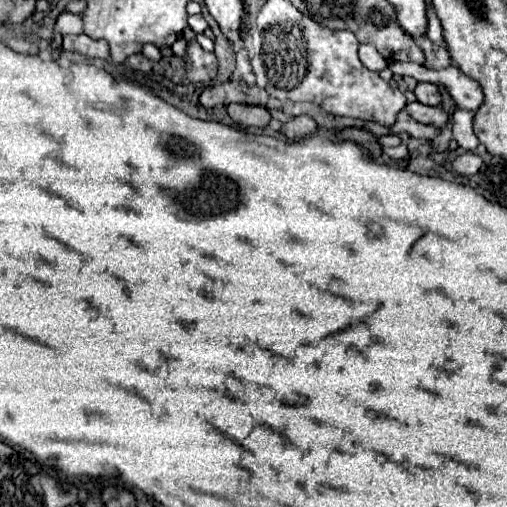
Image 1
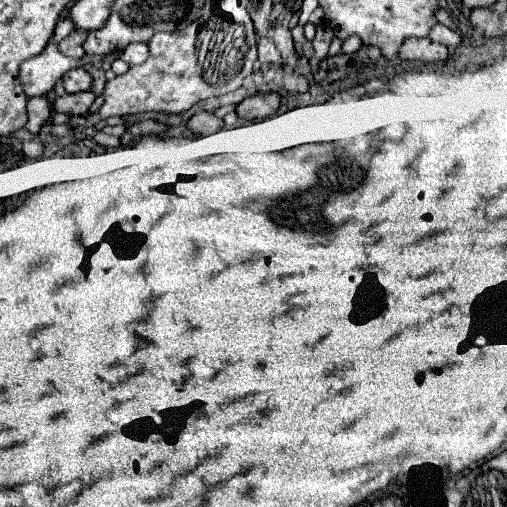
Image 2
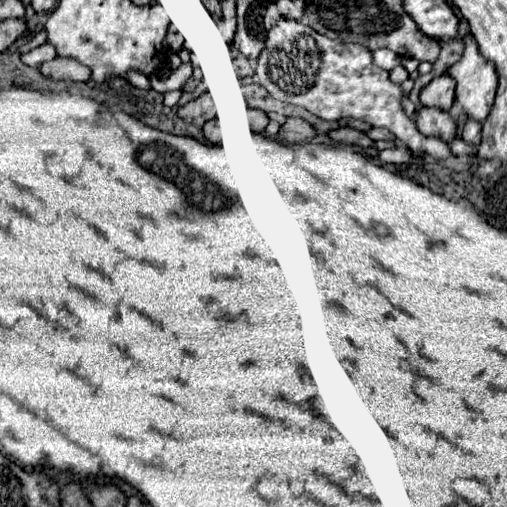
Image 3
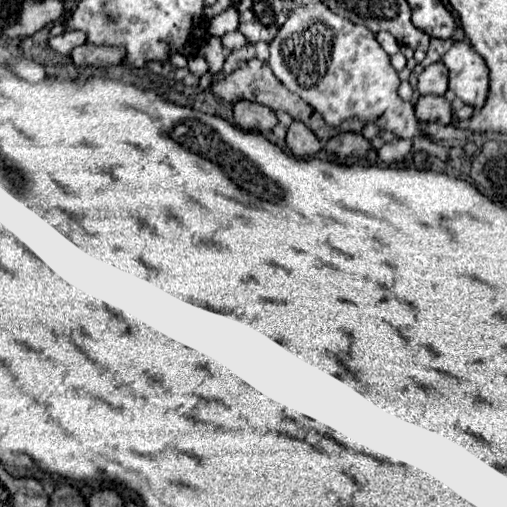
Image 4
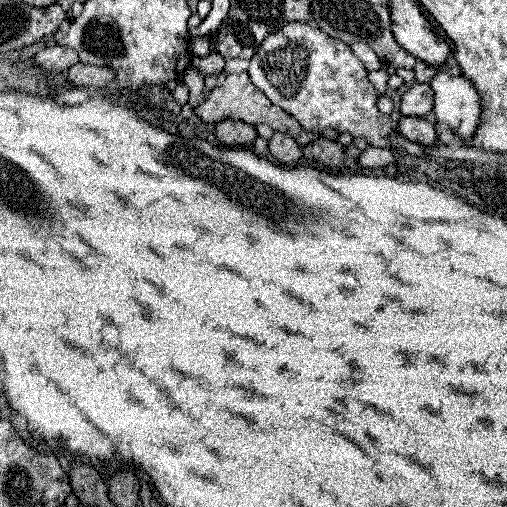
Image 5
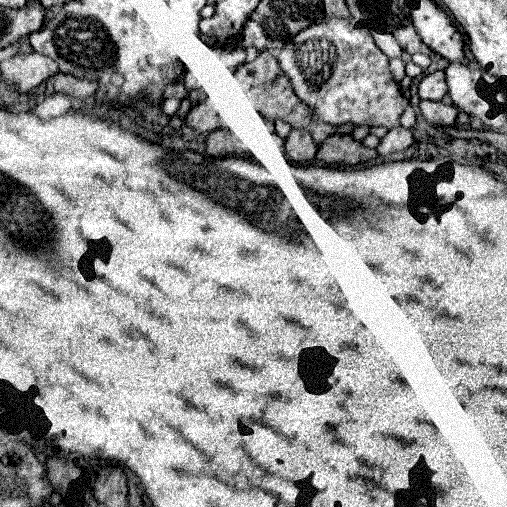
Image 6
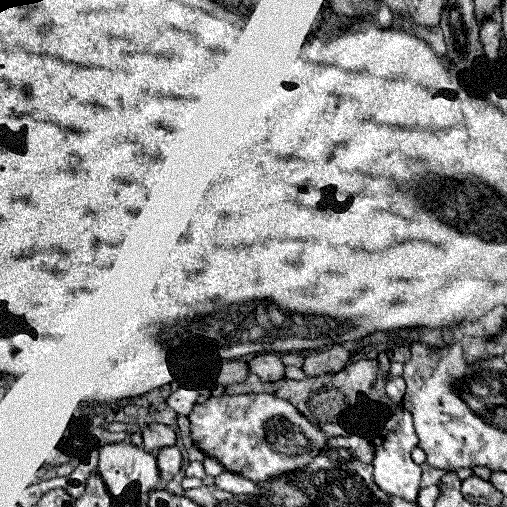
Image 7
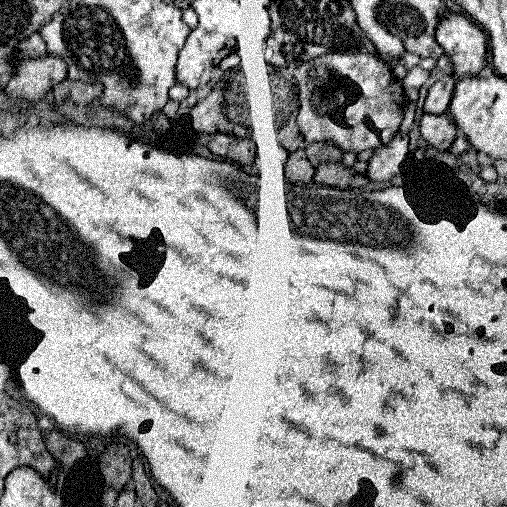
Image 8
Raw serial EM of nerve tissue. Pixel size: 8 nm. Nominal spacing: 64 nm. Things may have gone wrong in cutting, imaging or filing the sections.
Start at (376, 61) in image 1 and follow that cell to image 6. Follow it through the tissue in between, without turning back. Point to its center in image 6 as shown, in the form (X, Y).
(389, 45)

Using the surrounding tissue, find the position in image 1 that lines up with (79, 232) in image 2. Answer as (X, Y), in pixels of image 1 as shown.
(423, 223)

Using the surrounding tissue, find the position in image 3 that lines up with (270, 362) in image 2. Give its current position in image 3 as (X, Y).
(228, 359)

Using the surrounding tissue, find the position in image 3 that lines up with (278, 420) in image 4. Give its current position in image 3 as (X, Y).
(286, 408)

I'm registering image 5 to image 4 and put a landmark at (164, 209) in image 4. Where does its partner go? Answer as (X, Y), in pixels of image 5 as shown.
(158, 228)

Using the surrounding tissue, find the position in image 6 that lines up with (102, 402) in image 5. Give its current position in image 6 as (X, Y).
(85, 408)

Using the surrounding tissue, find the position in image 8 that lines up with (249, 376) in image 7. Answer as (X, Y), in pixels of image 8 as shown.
(318, 160)

